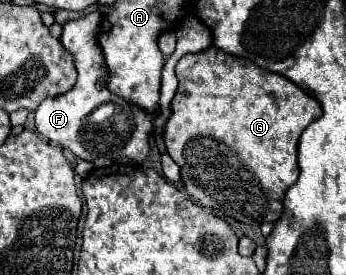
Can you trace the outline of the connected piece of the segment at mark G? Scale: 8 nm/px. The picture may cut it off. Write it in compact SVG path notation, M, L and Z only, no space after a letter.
M208 47L206 51L200 51L200 53L188 53L184 55L180 61L178 61L178 67L176 67L176 77L180 81L178 85L178 91L172 99L172 115L164 127L164 143L166 143L166 149L168 149L168 155L180 165L180 175L182 175L182 185L184 185L184 191L190 195L190 199L202 207L206 207L212 215L224 219L232 231L238 235L238 237L252 237L252 239L260 239L260 225L262 223L276 223L282 215L282 199L284 199L284 193L288 187L292 187L298 179L298 163L296 163L296 147L298 147L298 137L302 135L302 131L312 123L316 121L320 115L322 115L322 107L320 103L310 97L306 91L300 91L300 87L292 81L288 81L286 77L282 75L276 75L276 73L268 73L264 69L260 69L256 63L252 63L250 59L244 59L244 57L236 57L236 55L230 55L230 53L224 53L222 49L218 47Z

